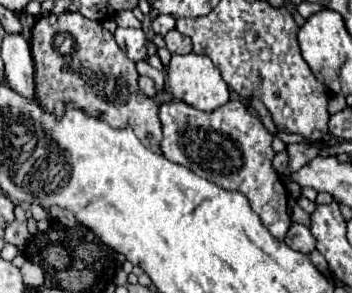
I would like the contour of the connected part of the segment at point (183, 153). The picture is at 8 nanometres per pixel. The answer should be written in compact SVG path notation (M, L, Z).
M230 100L212 112L196 110L184 102L170 102L160 106L160 120L164 130L160 148L168 160L190 168L224 190L242 192L268 232L276 240L284 240L286 230L292 224L286 212L286 188L272 166L274 136L264 128L256 114L252 114L240 100Z

